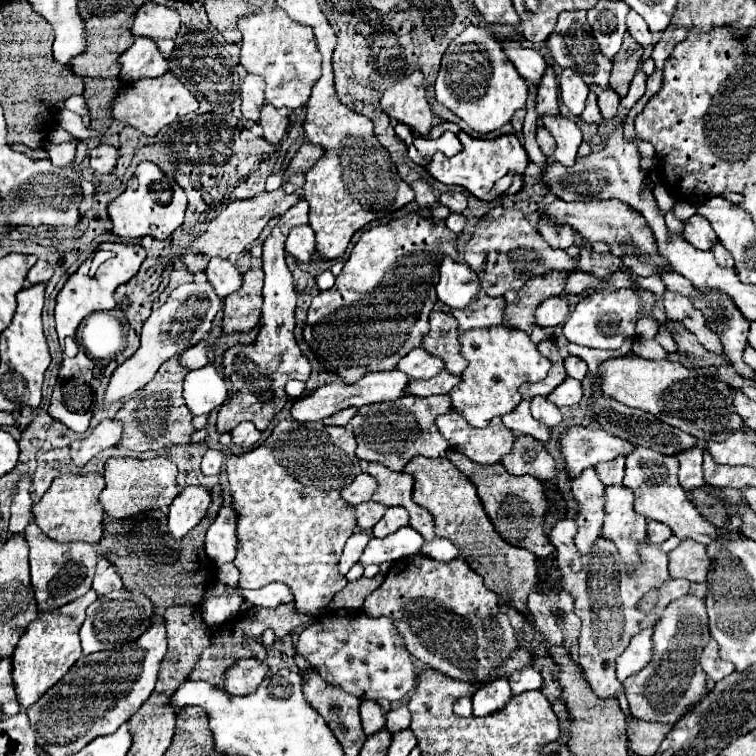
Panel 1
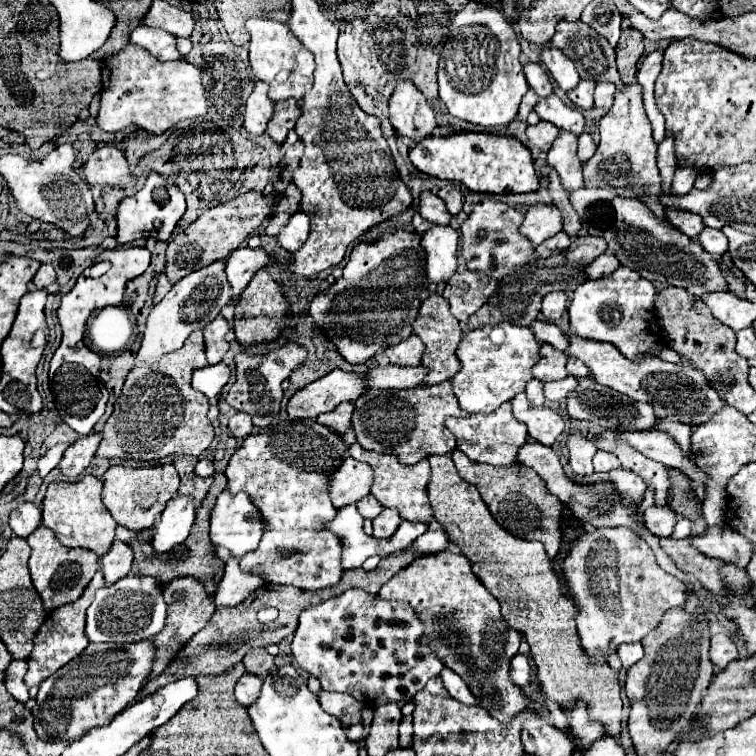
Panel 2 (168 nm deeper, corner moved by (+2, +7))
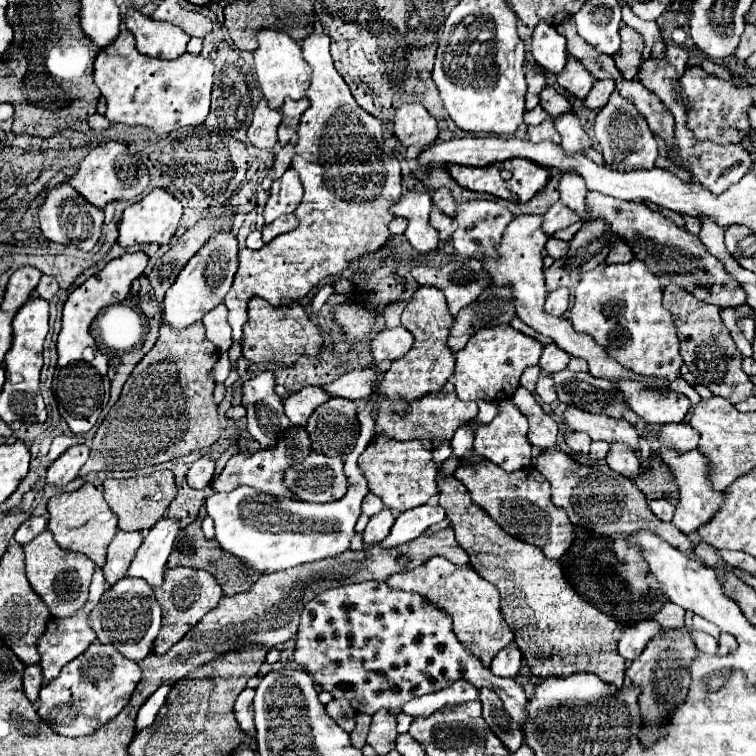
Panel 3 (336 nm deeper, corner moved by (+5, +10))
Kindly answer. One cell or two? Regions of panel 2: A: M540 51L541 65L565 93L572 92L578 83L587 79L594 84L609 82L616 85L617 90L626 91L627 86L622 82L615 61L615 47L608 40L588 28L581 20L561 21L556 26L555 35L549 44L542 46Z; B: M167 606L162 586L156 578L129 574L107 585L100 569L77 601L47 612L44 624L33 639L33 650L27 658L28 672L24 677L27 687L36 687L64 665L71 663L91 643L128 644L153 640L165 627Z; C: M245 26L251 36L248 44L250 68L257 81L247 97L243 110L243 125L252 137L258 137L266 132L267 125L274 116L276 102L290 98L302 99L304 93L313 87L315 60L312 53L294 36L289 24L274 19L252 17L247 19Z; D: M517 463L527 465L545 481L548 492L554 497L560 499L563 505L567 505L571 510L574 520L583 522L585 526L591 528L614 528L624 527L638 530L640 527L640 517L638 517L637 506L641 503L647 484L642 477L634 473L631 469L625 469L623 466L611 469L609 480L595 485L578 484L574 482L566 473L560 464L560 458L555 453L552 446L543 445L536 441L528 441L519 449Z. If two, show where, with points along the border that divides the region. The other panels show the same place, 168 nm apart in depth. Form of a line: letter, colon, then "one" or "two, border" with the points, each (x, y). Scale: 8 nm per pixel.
A: two, border (549, 45), (556, 46), (573, 63), (580, 80)
B: two, border (107, 585), (100, 587), (94, 593), (93, 600), (85, 611), (84, 632), (89, 641)
C: two, border (257, 80), (263, 80), (268, 85), (268, 95), (274, 103)
D: two, border (610, 479), (622, 501), (627, 505), (636, 506)

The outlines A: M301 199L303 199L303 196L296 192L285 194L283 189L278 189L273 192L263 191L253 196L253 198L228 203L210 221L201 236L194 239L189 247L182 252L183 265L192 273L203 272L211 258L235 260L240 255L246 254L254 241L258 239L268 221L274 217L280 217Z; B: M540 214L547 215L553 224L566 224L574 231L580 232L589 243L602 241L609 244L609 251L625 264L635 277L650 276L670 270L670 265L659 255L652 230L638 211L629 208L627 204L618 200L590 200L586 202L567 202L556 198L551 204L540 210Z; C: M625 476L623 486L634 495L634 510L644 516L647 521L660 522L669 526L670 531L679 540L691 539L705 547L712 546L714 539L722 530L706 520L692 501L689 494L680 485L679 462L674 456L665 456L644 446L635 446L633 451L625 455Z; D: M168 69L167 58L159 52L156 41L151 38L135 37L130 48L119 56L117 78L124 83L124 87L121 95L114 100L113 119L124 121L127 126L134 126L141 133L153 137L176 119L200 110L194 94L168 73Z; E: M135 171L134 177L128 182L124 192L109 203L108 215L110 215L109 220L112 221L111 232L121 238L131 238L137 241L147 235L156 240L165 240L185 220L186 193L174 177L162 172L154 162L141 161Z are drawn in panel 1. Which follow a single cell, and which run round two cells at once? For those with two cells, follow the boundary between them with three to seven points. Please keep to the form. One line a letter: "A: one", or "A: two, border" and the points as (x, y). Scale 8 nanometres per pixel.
A: one
B: one
C: one
D: two, border (167, 73), (153, 78), (129, 81), (124, 84)
E: one

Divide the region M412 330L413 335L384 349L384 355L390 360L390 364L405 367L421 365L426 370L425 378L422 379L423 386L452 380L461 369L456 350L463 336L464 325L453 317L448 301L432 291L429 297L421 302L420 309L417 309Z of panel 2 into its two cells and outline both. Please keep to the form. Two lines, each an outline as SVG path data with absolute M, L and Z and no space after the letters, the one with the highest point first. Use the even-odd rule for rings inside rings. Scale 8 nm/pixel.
M432 291L429 297L421 302L420 309L417 309L416 319L412 322L412 330L413 334L416 334L425 345L421 366L425 368L426 374L422 379L422 385L438 385L444 381L452 380L461 369L456 350L463 336L464 325L461 325L456 317L453 317L448 301Z
M416 334L410 335L396 345L384 349L384 355L390 360L390 364L399 366L416 367L421 365L421 357L424 354L425 345Z

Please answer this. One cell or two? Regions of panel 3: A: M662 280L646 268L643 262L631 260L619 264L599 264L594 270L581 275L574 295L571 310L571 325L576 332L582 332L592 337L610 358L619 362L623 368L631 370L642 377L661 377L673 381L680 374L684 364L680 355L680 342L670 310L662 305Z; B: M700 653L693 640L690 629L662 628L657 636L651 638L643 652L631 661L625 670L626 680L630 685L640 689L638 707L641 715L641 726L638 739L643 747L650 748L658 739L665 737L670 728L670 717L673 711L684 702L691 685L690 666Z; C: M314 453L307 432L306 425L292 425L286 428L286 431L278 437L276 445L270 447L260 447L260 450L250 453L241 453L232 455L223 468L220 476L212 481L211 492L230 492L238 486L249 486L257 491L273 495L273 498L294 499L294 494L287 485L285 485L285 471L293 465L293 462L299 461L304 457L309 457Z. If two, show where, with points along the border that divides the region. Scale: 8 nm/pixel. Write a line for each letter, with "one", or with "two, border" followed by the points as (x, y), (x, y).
A: one
B: one
C: one

